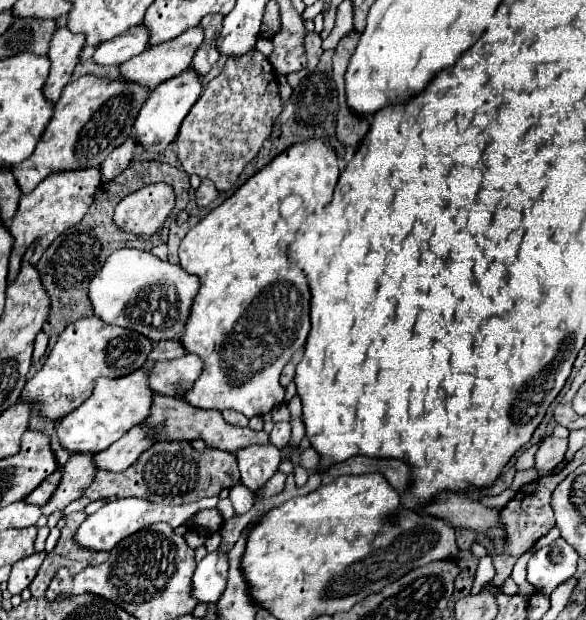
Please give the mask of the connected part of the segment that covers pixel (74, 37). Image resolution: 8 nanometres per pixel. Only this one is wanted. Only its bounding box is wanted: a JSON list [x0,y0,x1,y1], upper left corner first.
[43,27,85,101]

